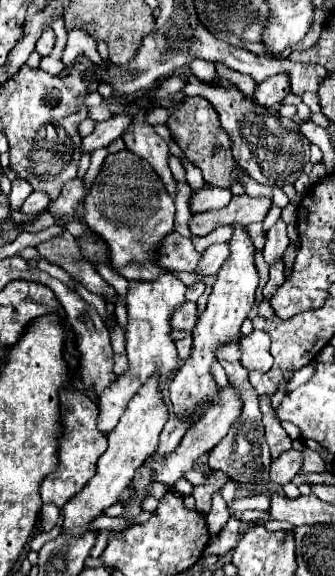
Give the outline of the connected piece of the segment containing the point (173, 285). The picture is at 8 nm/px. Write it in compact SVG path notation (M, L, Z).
M162 273L160 277L152 281L130 281L128 283L128 293L126 293L126 309L128 309L128 325L126 325L126 357L128 357L128 369L116 377L112 385L100 391L100 429L108 435L116 421L120 419L120 413L124 413L124 405L134 397L136 389L152 377L154 373L160 373L162 385L170 377L170 373L178 367L178 355L176 355L176 345L170 339L170 315L174 307L182 305L186 293L186 285L176 279L172 273Z

